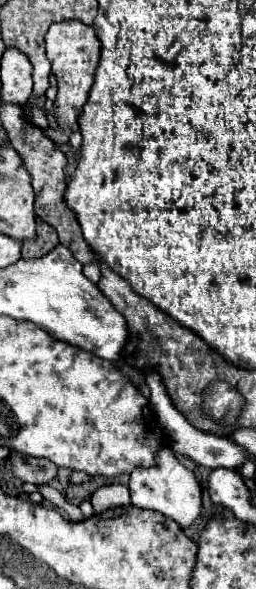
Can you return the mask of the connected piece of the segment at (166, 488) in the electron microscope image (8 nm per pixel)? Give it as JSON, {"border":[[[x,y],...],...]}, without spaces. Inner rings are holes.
{"border":[[[162,447],[158,451],[158,463],[154,467],[138,467],[138,471],[130,473],[130,497],[132,505],[140,509],[158,511],[170,519],[174,519],[182,529],[190,527],[200,515],[200,485],[192,471],[188,471],[176,457],[170,447]]]}

